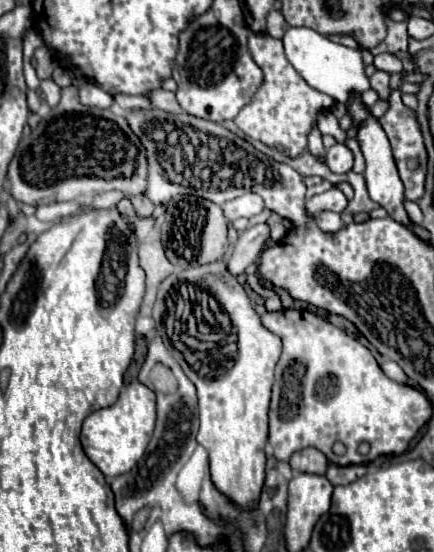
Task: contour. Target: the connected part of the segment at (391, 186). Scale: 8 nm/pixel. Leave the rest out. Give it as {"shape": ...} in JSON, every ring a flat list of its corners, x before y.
{"shape":[[354,96,354,100,350,100,348,112,352,114,354,124,360,126,358,142,360,142,362,154,364,154,364,158,366,158,366,172,364,172,364,178,366,178,366,186,368,186,370,198,372,198,376,204,380,204,396,222,400,222,400,224,404,224,404,226,410,226,412,222,410,222,408,214,406,214,406,208,404,208,404,202,406,202,404,184,402,184,402,180,400,180,400,176,398,176,398,170,396,170,392,152,390,152,390,142,386,140,386,134,382,132,382,126,378,124,376,118,372,118,372,116,368,114,368,108,362,106,360,96]]}

